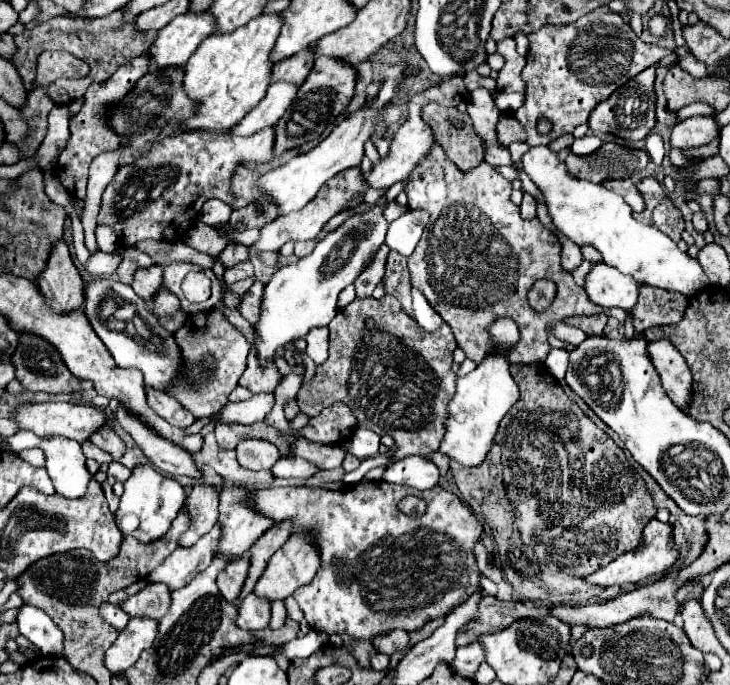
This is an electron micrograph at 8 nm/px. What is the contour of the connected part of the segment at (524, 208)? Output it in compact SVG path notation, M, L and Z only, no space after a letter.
M523 194L523 202L519 208L521 208L521 218L525 218L525 220L535 218L535 200L531 194Z

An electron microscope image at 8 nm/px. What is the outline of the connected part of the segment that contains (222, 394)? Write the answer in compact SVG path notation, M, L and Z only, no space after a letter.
M213 306L209 314L191 314L189 322L191 324L187 328L181 326L175 332L175 342L179 350L183 350L183 370L187 370L187 382L183 382L183 386L175 386L171 396L195 414L195 418L205 418L227 404L227 396L233 392L239 376L243 374L251 344L233 324L229 324L219 306Z

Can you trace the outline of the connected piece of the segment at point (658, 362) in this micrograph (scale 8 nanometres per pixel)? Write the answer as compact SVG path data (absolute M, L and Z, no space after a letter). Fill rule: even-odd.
M669 338L649 342L649 356L661 376L663 388L675 406L689 404L691 398L691 372L685 358L677 352Z

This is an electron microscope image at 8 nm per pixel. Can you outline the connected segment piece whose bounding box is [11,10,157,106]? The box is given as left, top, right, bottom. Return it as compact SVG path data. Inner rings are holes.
M117 10L105 18L97 20L79 20L79 18L69 18L69 16L59 16L51 18L33 30L25 30L23 34L15 36L15 54L13 54L13 64L23 78L23 86L27 86L27 94L35 88L35 68L37 68L37 58L45 50L65 50L73 54L75 58L81 58L89 64L89 74L79 80L57 80L51 86L47 86L47 94L55 102L55 106L69 104L71 100L77 100L85 94L87 86L93 82L103 82L107 80L119 66L127 64L131 58L141 56L153 42L155 30L149 32L137 32L133 22L123 22L123 10Z

